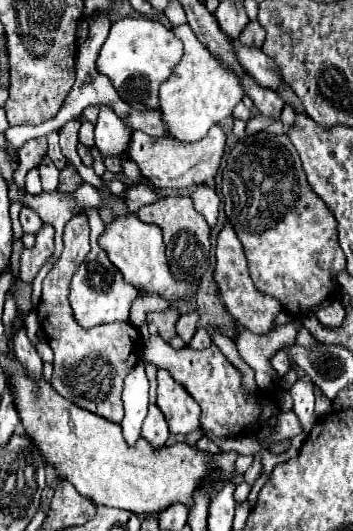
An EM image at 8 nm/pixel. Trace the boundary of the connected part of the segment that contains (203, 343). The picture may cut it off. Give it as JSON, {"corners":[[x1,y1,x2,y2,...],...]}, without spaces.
{"corners":[[200,327,188,345,190,345,192,349,198,349,198,351,202,351,202,349,210,347,210,345,212,345,212,341,210,341,210,337,208,337,206,329,202,329,202,327]]}

